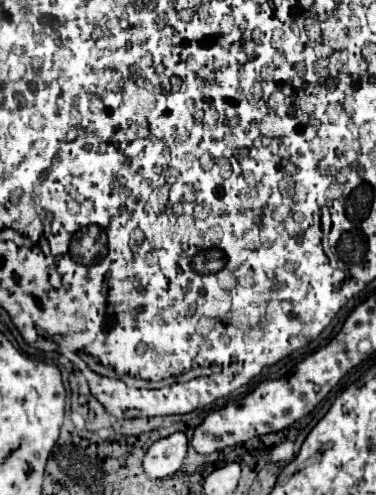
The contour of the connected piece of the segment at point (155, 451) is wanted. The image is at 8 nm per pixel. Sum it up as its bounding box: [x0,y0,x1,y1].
[142,432,188,478]

